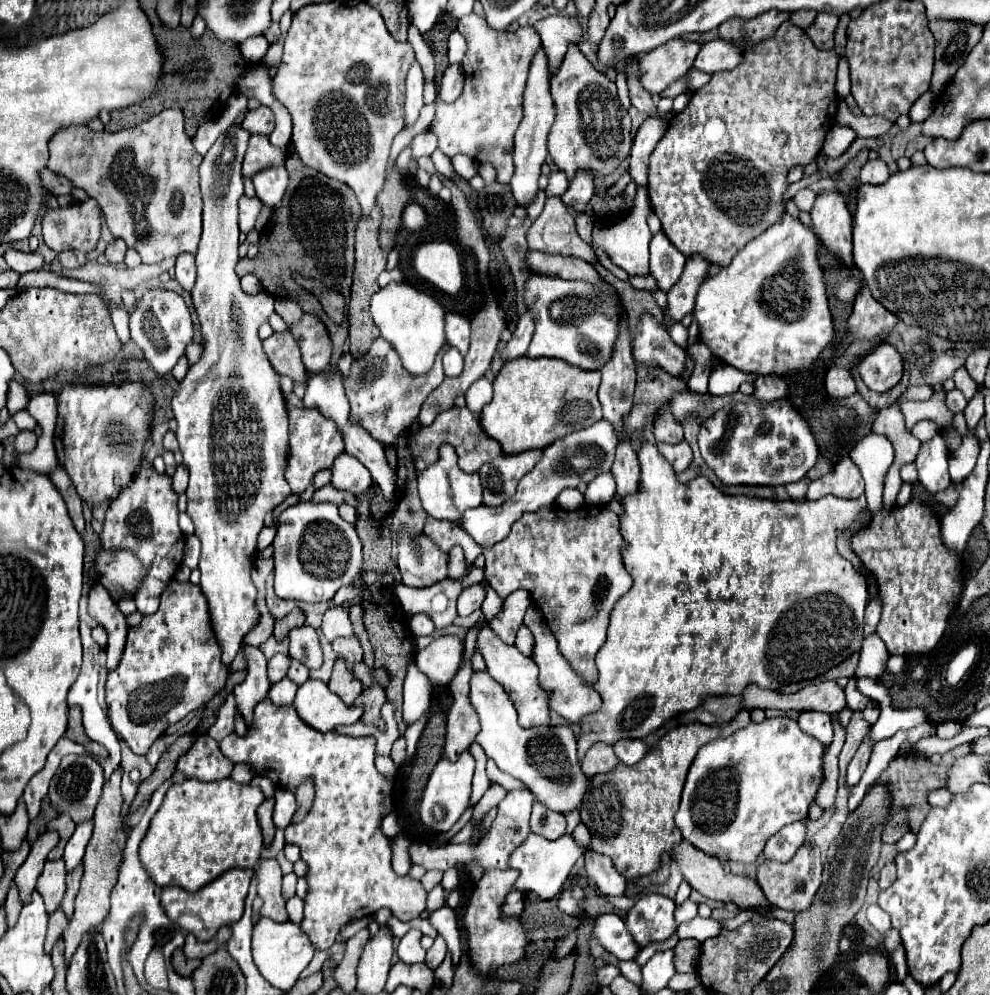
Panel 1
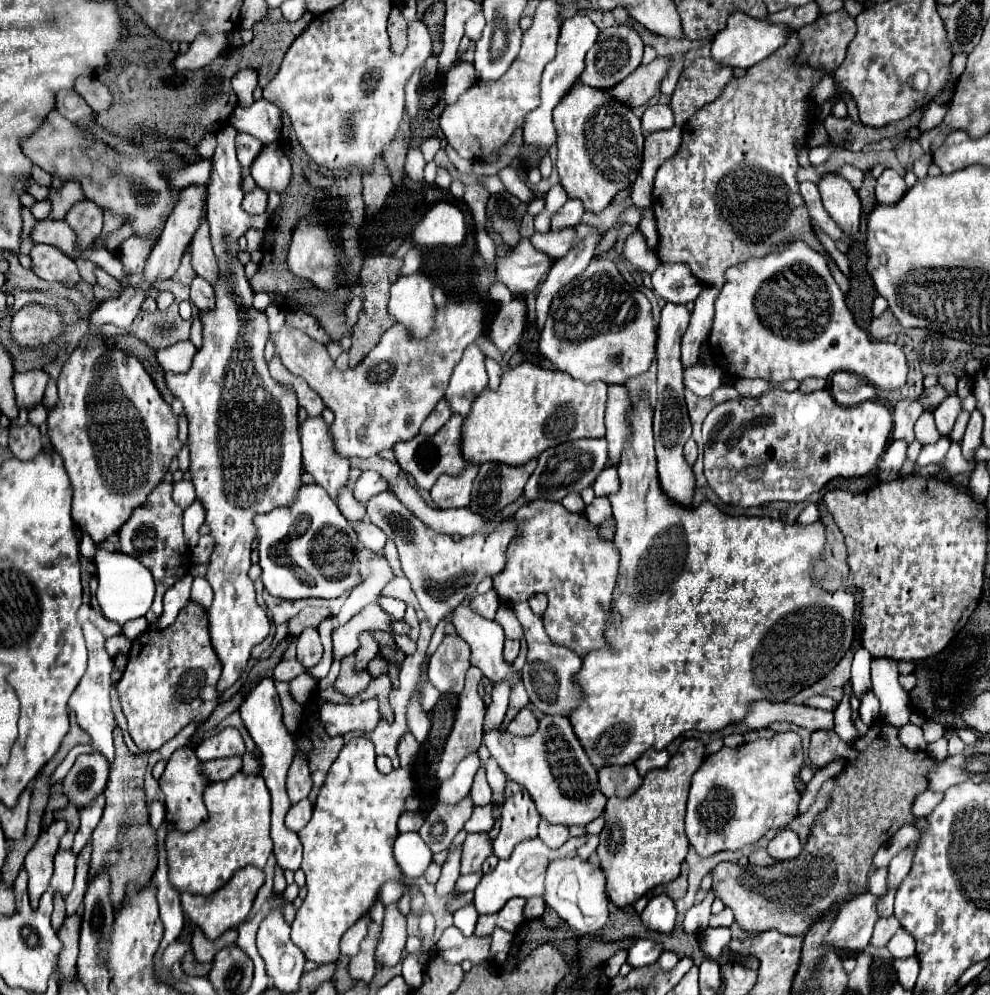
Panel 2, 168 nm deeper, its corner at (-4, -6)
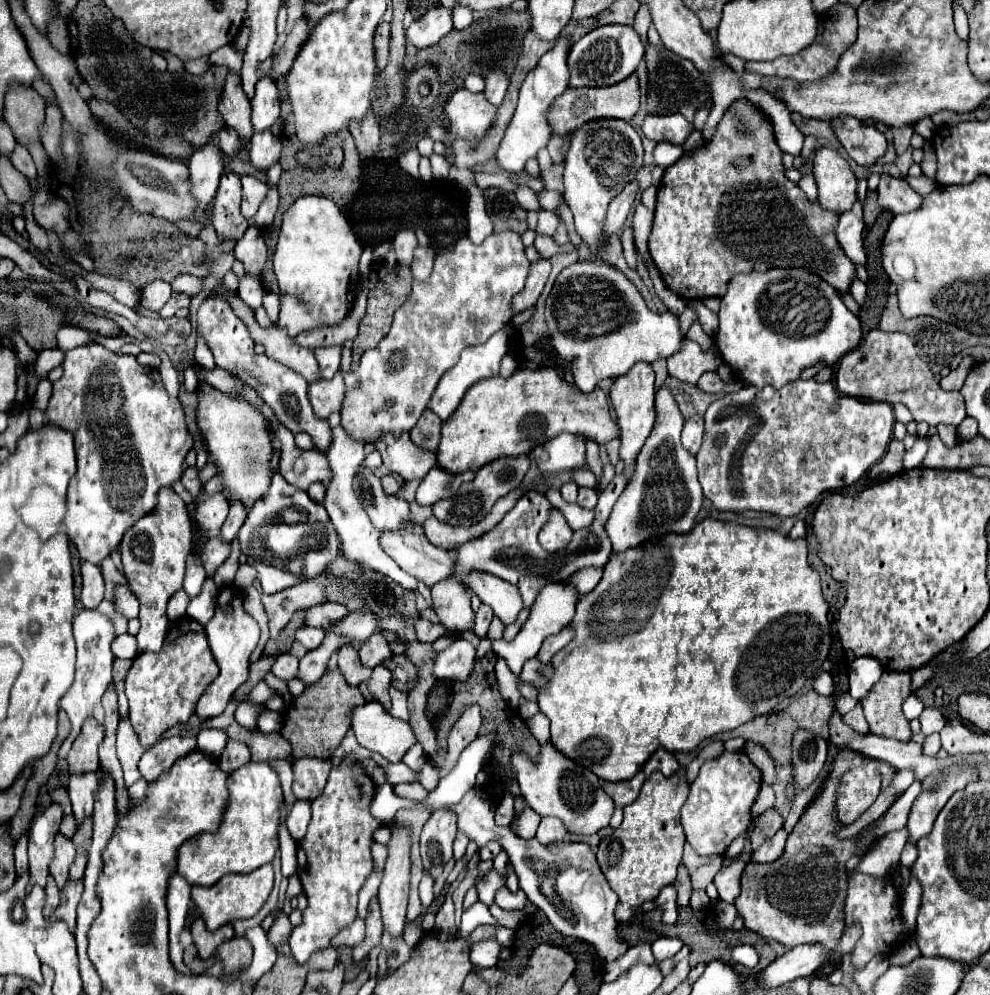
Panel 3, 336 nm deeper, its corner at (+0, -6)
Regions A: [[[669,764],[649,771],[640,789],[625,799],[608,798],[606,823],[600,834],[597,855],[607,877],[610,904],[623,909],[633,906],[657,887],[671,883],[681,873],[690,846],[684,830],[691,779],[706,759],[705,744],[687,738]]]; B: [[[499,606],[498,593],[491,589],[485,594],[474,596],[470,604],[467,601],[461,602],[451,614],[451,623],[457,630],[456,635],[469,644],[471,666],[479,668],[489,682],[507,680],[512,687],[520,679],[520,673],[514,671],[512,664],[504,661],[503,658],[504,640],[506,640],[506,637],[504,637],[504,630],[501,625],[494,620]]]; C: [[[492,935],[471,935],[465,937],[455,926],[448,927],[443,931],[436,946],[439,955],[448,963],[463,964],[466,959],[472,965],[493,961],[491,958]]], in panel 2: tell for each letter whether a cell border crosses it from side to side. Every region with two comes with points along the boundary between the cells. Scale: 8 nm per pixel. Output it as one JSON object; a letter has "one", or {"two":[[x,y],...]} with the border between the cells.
{"A":"one","B":{"two":[[470,603],[483,616],[493,620]]},"C":"one"}

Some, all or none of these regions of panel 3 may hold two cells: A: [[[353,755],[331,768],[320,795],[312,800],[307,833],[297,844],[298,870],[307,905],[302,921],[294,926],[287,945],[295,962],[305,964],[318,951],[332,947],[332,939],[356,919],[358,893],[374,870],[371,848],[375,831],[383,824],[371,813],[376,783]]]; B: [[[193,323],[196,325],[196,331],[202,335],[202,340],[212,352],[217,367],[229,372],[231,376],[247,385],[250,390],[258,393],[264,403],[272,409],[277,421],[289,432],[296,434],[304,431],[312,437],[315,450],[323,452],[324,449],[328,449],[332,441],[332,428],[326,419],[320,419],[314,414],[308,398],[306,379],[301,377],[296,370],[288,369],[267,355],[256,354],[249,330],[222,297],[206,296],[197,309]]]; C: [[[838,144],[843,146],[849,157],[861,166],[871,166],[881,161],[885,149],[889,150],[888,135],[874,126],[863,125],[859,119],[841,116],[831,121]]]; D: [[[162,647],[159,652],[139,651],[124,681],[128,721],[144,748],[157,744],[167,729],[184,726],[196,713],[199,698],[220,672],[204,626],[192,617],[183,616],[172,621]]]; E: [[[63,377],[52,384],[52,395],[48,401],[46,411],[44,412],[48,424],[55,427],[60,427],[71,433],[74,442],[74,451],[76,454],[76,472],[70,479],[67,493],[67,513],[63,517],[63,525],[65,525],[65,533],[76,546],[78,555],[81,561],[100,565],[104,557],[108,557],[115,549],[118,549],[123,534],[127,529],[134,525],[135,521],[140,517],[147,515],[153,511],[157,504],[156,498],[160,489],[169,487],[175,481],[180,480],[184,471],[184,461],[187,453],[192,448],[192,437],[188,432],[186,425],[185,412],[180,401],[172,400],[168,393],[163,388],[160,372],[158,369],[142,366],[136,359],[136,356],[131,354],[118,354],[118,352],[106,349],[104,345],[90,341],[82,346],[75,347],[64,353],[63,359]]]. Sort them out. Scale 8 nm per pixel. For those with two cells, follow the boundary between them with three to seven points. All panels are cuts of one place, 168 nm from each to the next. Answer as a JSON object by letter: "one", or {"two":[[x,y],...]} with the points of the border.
{"A":"one","B":"one","C":"one","D":"one","E":"one"}

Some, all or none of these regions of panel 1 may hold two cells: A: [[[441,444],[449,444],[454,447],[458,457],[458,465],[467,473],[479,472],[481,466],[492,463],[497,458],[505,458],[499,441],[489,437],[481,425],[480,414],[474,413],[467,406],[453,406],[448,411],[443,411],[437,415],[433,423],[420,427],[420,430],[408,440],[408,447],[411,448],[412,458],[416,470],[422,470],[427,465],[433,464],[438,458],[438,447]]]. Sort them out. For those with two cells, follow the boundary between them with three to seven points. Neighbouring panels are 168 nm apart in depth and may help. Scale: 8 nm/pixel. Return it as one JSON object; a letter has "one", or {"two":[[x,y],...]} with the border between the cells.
{"A":"one"}

